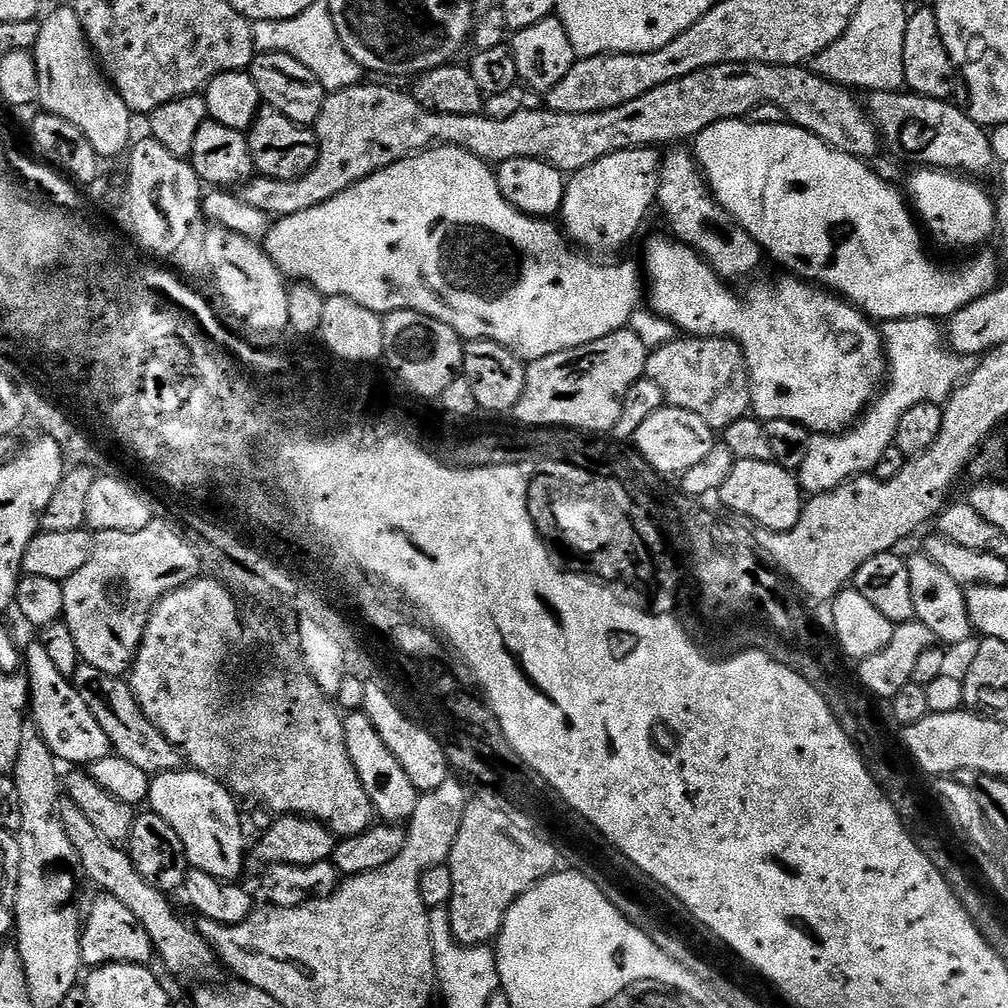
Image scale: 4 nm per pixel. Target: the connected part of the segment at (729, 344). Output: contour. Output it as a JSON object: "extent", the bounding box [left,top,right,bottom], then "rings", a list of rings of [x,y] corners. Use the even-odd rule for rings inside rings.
{"extent":[644,336,752,430],"rings":[[[710,336],[671,340],[666,346],[649,351],[644,375],[662,390],[667,407],[690,410],[690,414],[698,414],[714,430],[722,430],[749,415],[752,376],[742,346],[736,340]]]}

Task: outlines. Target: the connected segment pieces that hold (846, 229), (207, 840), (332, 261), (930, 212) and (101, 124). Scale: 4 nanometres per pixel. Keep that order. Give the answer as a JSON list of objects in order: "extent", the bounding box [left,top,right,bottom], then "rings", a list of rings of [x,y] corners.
[{"extent":[694,118,997,322],"rings":[[[741,118],[739,120],[719,120],[717,124],[711,124],[706,130],[702,130],[700,135],[695,137],[694,155],[700,164],[700,170],[704,173],[711,195],[715,196],[719,202],[733,216],[755,240],[760,243],[761,249],[768,252],[784,267],[791,275],[807,280],[808,283],[826,288],[838,296],[859,308],[865,316],[876,322],[887,322],[890,320],[909,320],[915,316],[930,316],[933,318],[950,318],[958,310],[962,310],[970,302],[982,298],[993,288],[997,287],[996,280],[996,260],[987,250],[981,251],[981,256],[973,258],[969,264],[964,264],[961,268],[943,268],[940,264],[935,264],[928,257],[928,252],[924,249],[925,233],[906,199],[905,193],[899,192],[892,184],[887,184],[878,173],[869,165],[845,152],[839,152],[837,148],[831,148],[825,140],[802,130],[798,125],[791,122],[783,124],[754,124],[751,119]]]},{"extent":[147,770,246,881],"rings":[[[195,770],[164,772],[151,777],[151,782],[147,807],[174,826],[178,838],[182,838],[189,865],[219,880],[239,881],[244,872],[244,860],[246,864],[246,848],[244,852],[244,824],[236,809],[237,797],[219,780]]]},{"extent":[262,146,646,362],"rings":[[[433,146],[378,170],[373,176],[368,176],[362,182],[342,190],[342,194],[322,202],[322,206],[302,210],[302,214],[279,217],[269,227],[267,235],[262,240],[262,247],[285,277],[296,282],[312,284],[324,293],[325,297],[345,296],[358,302],[358,306],[366,306],[366,310],[381,314],[395,312],[398,308],[409,308],[435,320],[441,320],[465,341],[493,340],[496,344],[510,349],[521,360],[531,362],[538,358],[546,358],[550,354],[558,354],[562,350],[586,346],[598,338],[614,334],[620,328],[628,327],[628,320],[636,313],[637,308],[641,307],[642,293],[646,288],[639,263],[597,262],[591,255],[573,247],[563,231],[552,223],[551,219],[528,216],[525,212],[519,212],[514,206],[510,206],[510,202],[506,202],[506,198],[500,193],[495,171],[485,161],[479,160],[473,152],[455,146]]]},{"extent":[908,168,996,250],"rings":[[[920,168],[916,172],[910,180],[908,196],[923,227],[938,243],[952,250],[980,248],[991,235],[995,235],[996,206],[993,197],[988,197],[976,185],[979,183],[965,175],[943,169]]]},{"extent":[34,7,134,158],"rings":[[[75,7],[56,8],[47,16],[48,13],[43,17],[34,49],[40,87],[39,107],[78,126],[78,130],[86,134],[90,146],[94,146],[97,156],[107,158],[119,152],[127,153],[133,139],[134,114],[110,83],[109,77],[100,73],[97,57],[82,30]]]}]

